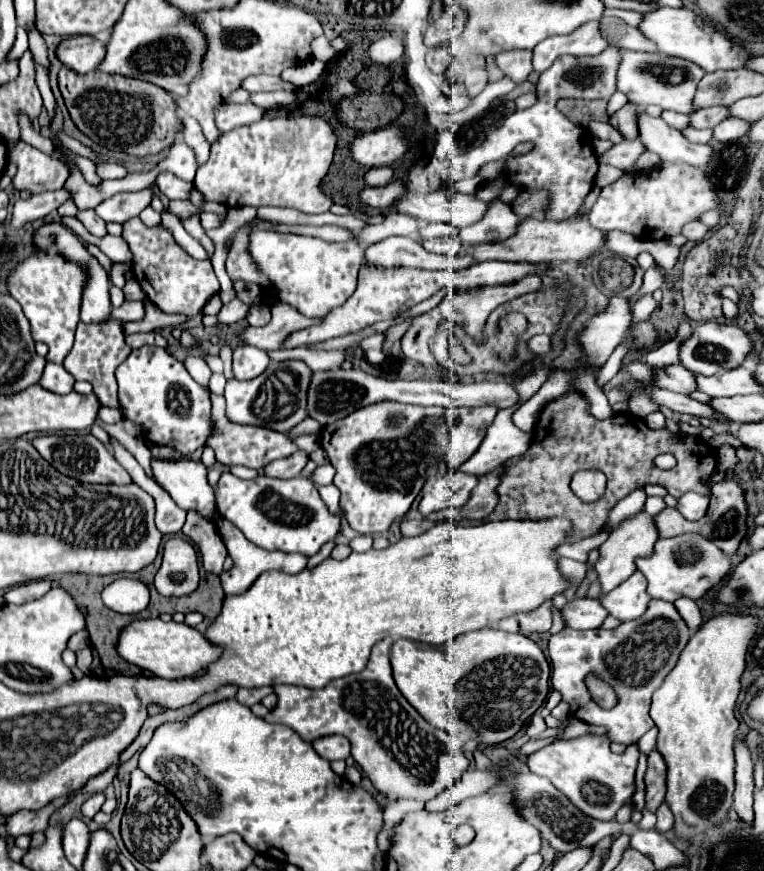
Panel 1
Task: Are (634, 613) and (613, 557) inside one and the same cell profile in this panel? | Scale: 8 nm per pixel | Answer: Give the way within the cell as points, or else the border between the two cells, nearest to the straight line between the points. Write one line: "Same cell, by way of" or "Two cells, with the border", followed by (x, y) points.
Two cells, with the border (600, 599), (611, 593), (618, 585), (624, 583), (637, 570)

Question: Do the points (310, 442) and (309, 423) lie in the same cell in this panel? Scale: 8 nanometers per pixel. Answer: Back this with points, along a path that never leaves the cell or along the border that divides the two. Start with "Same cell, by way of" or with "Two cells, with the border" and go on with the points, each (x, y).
Two cells, with the border (291, 437), (295, 437), (301, 434), (319, 432)

